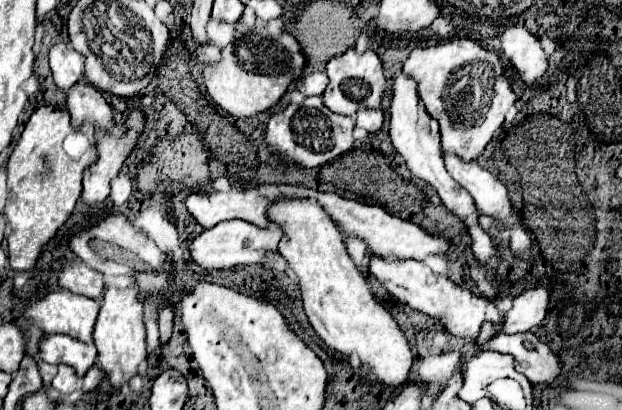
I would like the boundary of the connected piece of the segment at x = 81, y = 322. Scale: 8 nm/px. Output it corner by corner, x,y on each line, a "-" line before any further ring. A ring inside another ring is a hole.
55,290
55,292
49,292
47,296
43,296
41,300
37,300
35,304
23,308
21,314
25,318
29,318
31,322
35,322
41,328
41,332
45,332
45,334
63,332
63,334
67,334
75,340
89,342
91,334
93,334
95,318
99,314
99,302
93,300
93,298
87,298
87,296
73,294
69,290

